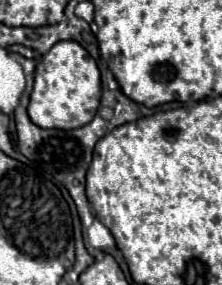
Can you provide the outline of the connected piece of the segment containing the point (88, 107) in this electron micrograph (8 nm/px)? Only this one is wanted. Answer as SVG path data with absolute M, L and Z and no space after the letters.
M57 42L37 64L29 118L39 128L75 130L93 120L101 98L101 76L95 60L77 42Z

